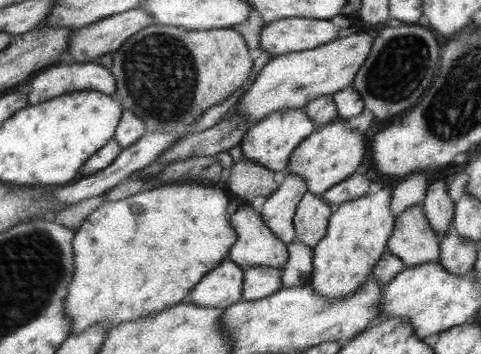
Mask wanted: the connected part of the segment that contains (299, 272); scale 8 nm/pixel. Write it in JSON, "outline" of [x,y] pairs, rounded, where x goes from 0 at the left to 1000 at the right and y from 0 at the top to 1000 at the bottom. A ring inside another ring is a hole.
{"outline":[[[802,525],[773,554],[746,554],[694,585],[678,661],[653,703],[617,681],[599,689],[601,726],[584,763],[584,808],[620,808],[642,791],[651,819],[692,847],[744,819],[775,774],[778,749],[805,706],[819,650],[823,610],[811,593],[815,540],[815,525]]]}

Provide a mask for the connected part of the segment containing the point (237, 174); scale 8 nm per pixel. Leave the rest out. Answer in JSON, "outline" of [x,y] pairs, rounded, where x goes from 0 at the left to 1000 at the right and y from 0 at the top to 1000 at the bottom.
{"outline":[[[503,444],[468,503],[476,511],[474,542],[503,571],[520,576],[532,554],[557,556],[576,540],[580,523],[570,497],[565,480]]]}

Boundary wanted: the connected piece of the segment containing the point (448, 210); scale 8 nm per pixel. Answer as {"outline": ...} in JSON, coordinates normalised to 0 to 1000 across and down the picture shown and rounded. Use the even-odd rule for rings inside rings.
{"outline":[[[921,508],[902,514],[888,531],[879,565],[879,596],[894,644],[900,644],[906,661],[919,667],[938,641],[948,573],[940,565],[929,531]]]}

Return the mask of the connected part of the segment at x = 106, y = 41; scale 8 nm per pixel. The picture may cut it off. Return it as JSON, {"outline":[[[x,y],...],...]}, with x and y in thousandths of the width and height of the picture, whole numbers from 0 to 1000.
{"outline":[[[297,23],[225,45],[156,82],[143,107],[139,144],[158,178],[193,175],[245,141],[264,107],[324,62],[318,42]]]}

